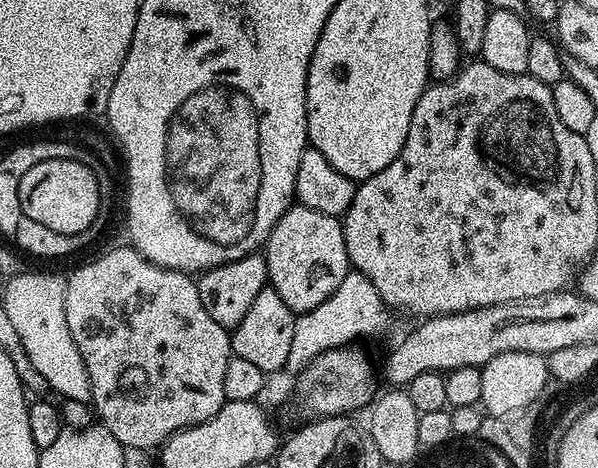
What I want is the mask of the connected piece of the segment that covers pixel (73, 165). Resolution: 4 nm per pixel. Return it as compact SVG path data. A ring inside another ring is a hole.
M45 160L41 164L33 164L33 168L29 168L25 176L21 176L19 199L23 217L45 224L46 227L53 228L56 232L67 234L85 232L93 226L101 205L97 176L85 164L77 164L77 160Z

